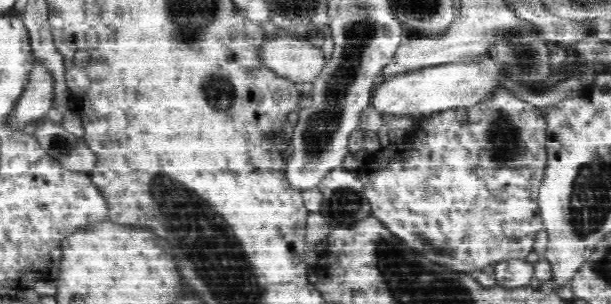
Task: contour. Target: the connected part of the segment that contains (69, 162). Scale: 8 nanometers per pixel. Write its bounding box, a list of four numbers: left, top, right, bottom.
[35,119,97,173]

